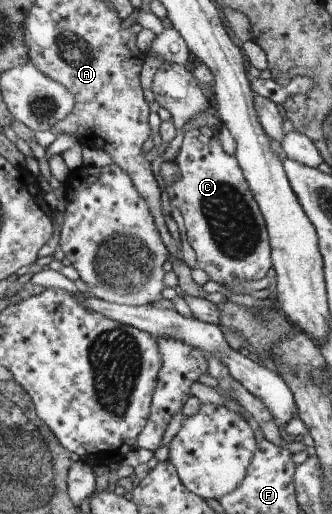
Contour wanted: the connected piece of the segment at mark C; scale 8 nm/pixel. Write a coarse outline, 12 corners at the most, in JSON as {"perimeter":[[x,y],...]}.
{"perimeter":[[218,130],[186,131],[167,188],[196,268],[270,270],[270,234]]}

